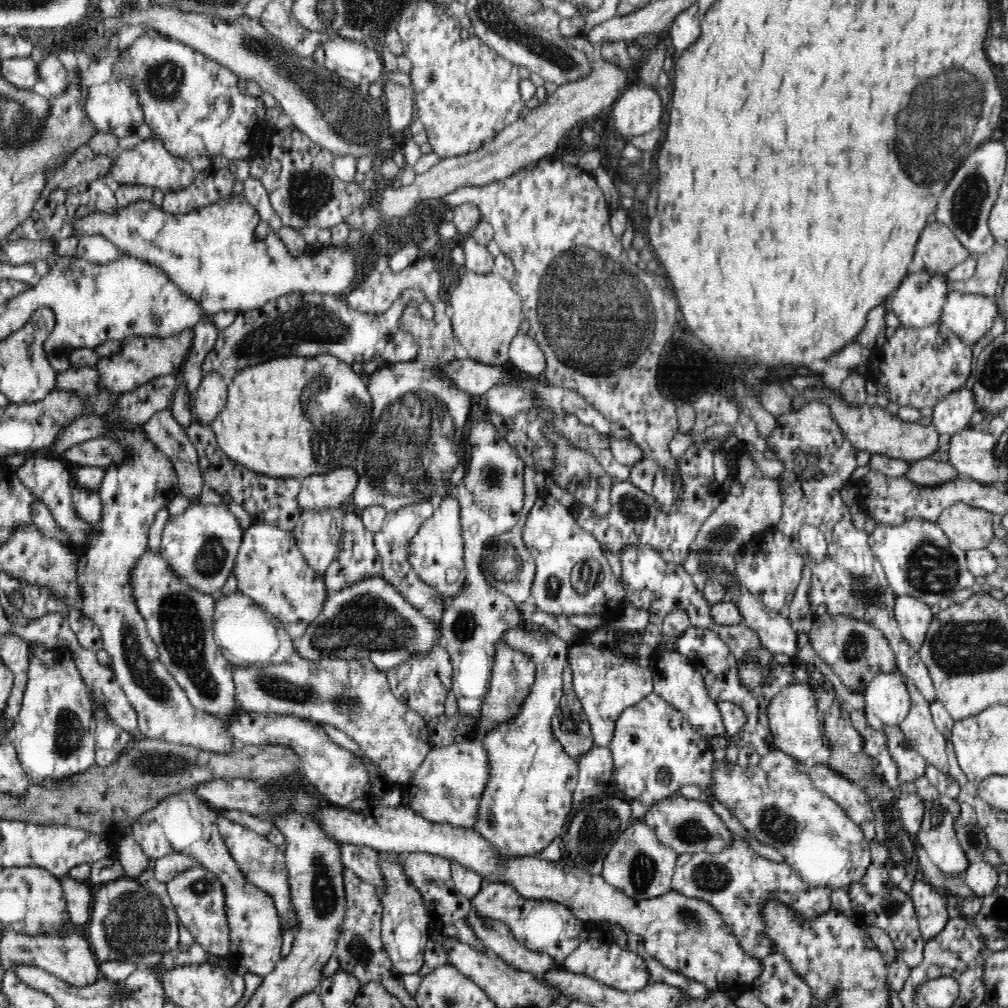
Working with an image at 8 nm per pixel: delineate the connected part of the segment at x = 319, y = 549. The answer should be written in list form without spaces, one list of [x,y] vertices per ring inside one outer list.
[[[340,508],[302,511],[292,530],[302,557],[319,576],[323,576],[334,559],[343,531],[341,520],[344,514]]]

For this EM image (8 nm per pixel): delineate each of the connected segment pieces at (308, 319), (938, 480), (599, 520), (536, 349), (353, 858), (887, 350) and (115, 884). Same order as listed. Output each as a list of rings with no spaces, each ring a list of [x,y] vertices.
[[[412,288],[403,290],[392,306],[380,315],[360,312],[350,307],[343,298],[328,294],[294,292],[280,296],[280,299],[272,300],[262,308],[237,313],[234,322],[218,333],[201,370],[203,375],[217,372],[230,380],[245,368],[288,354],[303,357],[334,355],[350,363],[376,358],[392,363],[408,362],[414,360],[420,351],[418,341],[400,327],[400,316],[410,302],[417,304],[421,317],[427,321],[434,316],[434,307],[418,288],[414,292]]]
[[[920,460],[910,462],[906,478],[916,485],[924,487],[938,487],[949,481],[960,478],[956,467],[950,462],[938,460]]]
[[[691,445],[680,459],[680,471],[682,474],[682,488],[680,492],[676,492],[673,497],[671,505],[664,509],[664,505],[653,496],[648,494],[640,488],[637,488],[629,480],[626,482],[616,482],[611,487],[611,508],[608,510],[607,515],[600,516],[598,513],[594,513],[588,505],[581,506],[580,504],[573,504],[570,507],[572,516],[576,519],[576,522],[580,524],[580,527],[584,530],[588,530],[592,535],[596,537],[600,542],[604,543],[606,549],[613,555],[619,556],[624,552],[624,548],[627,545],[638,545],[638,547],[648,547],[652,551],[660,554],[660,557],[664,560],[664,563],[680,563],[684,557],[689,555],[691,544],[696,540],[698,531],[701,524],[722,504],[724,497],[727,497],[716,476],[714,476],[714,450],[709,450],[706,445]]]
[[[517,333],[509,344],[509,361],[521,372],[536,378],[545,371],[545,354],[530,335]]]
[[[340,843],[339,849],[343,866],[352,869],[356,876],[374,885],[377,894],[381,897],[384,894],[385,878],[379,867],[380,853],[370,847],[348,843]]]
[[[941,322],[926,325],[924,328],[899,326],[892,337],[882,346],[882,364],[880,374],[875,380],[877,390],[895,402],[899,407],[914,407],[917,409],[935,407],[947,394],[969,386],[972,380],[974,366],[973,345],[963,341]]]
[[[127,878],[97,884],[92,893],[91,917],[86,925],[86,938],[98,963],[136,963],[156,966],[167,952],[179,945],[178,924],[168,924],[161,899],[144,888],[136,879]]]

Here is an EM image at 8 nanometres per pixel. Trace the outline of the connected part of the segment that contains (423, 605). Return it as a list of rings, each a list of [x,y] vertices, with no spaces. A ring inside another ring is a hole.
[[[424,499],[387,513],[379,532],[374,534],[374,545],[382,560],[380,575],[384,577],[384,580],[392,583],[406,597],[406,600],[410,601],[414,607],[420,608],[428,619],[435,620],[436,624],[441,624],[440,618],[444,612],[442,596],[435,588],[427,586],[417,578],[406,557],[409,540],[418,532],[421,522],[432,514],[435,507],[436,503],[432,500]]]

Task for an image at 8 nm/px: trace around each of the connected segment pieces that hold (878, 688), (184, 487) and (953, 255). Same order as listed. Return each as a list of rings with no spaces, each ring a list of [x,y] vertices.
[[[901,673],[875,676],[866,685],[863,696],[867,708],[886,725],[899,726],[909,713],[911,699]]]
[[[170,409],[158,412],[142,426],[149,440],[171,458],[179,478],[181,494],[198,502],[204,489],[199,455],[185,429],[175,420]]]
[[[938,221],[920,233],[915,253],[924,261],[925,270],[936,275],[945,275],[972,256],[952,229]]]

